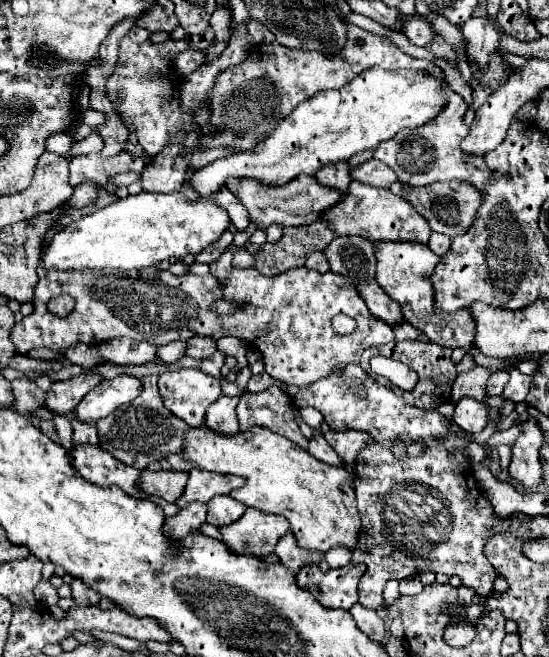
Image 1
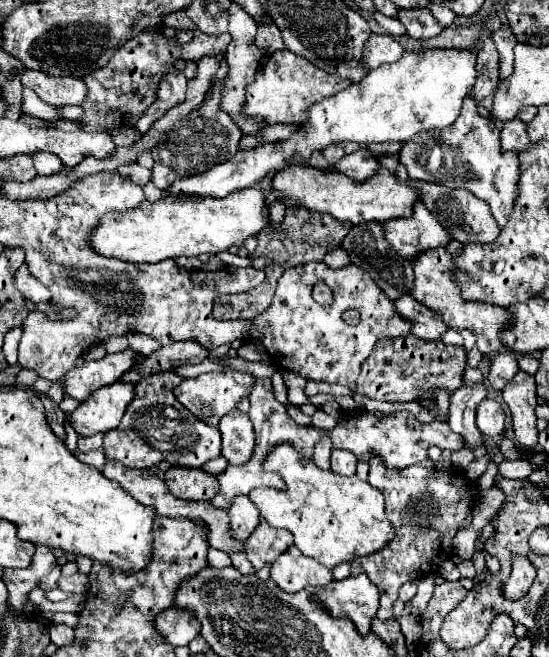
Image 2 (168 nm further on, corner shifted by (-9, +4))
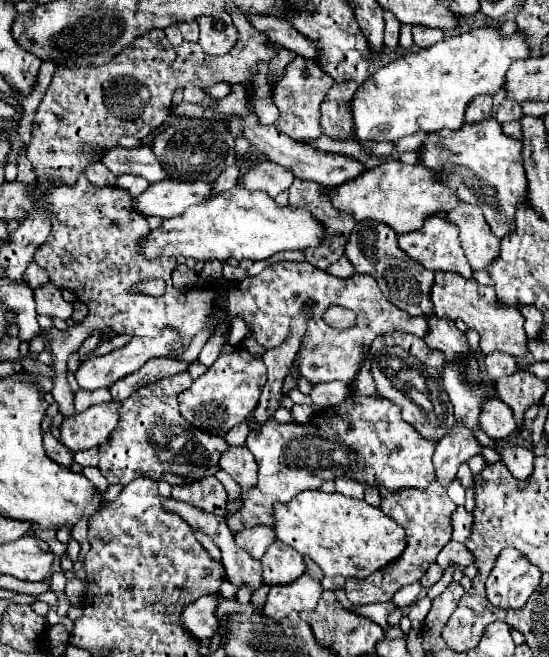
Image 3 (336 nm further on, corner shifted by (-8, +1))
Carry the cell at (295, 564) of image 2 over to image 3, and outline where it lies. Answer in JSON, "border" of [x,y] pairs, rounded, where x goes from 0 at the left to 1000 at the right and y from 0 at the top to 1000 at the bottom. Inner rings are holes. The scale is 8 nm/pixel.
{"border":[[[556,869],[545,881],[537,881],[537,887],[494,893],[483,918],[483,936],[512,945],[530,930],[566,930],[577,924],[585,903],[585,884]]]}

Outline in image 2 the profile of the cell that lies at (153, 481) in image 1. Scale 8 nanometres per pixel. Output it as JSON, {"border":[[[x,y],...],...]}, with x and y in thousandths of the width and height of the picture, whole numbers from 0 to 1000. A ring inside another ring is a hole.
{"border":[[[310,712],[299,725],[310,749],[335,761],[386,761],[401,746],[397,728],[372,715]]]}

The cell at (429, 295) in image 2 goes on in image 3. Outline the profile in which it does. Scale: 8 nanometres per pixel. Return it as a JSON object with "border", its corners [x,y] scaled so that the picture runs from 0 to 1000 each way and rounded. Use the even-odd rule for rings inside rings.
{"border":[[[796,412],[792,431],[785,437],[785,461],[796,482],[807,486],[840,486],[854,501],[865,501],[876,513],[876,534],[898,537],[916,534],[923,540],[949,543],[960,534],[960,510],[953,501],[953,479],[938,467],[913,467],[902,458],[898,437],[872,434],[865,425],[843,425],[840,419]]]}

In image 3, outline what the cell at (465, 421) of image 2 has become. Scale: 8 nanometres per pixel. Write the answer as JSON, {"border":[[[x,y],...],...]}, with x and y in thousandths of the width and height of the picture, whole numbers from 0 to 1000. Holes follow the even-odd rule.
{"border":[[[829,641],[821,656],[800,668],[789,693],[792,705],[792,723],[803,738],[814,738],[818,729],[829,726],[832,711],[851,702],[862,693],[872,693],[880,686],[880,677],[869,671],[858,653],[851,653],[840,641]]]}

